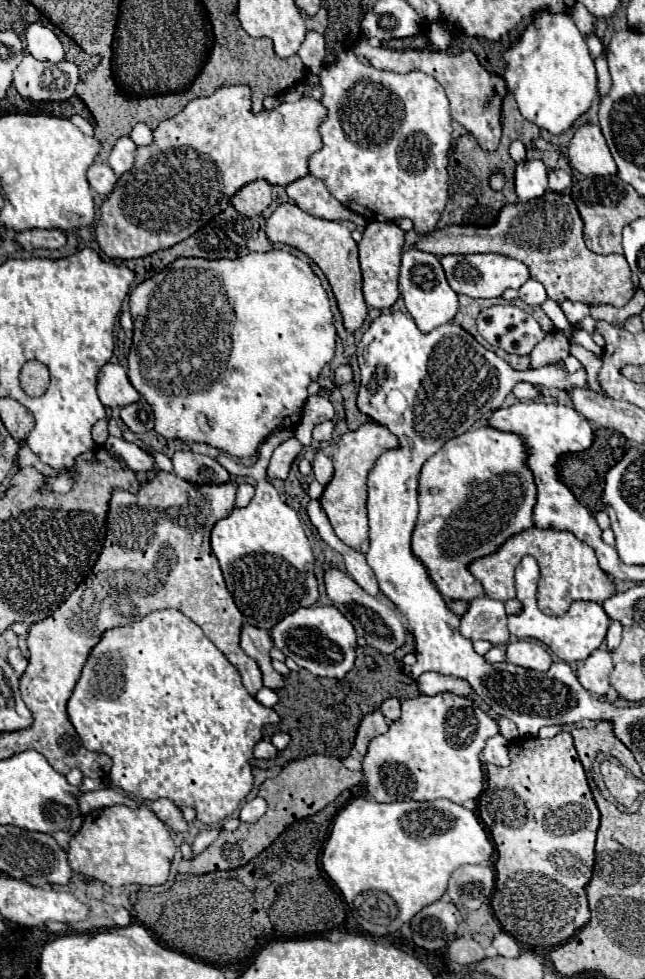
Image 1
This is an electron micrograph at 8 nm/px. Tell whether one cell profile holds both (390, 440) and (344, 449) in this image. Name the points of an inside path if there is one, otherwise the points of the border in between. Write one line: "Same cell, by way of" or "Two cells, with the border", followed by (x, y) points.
Same cell, by way of (376, 429), (356, 447)

